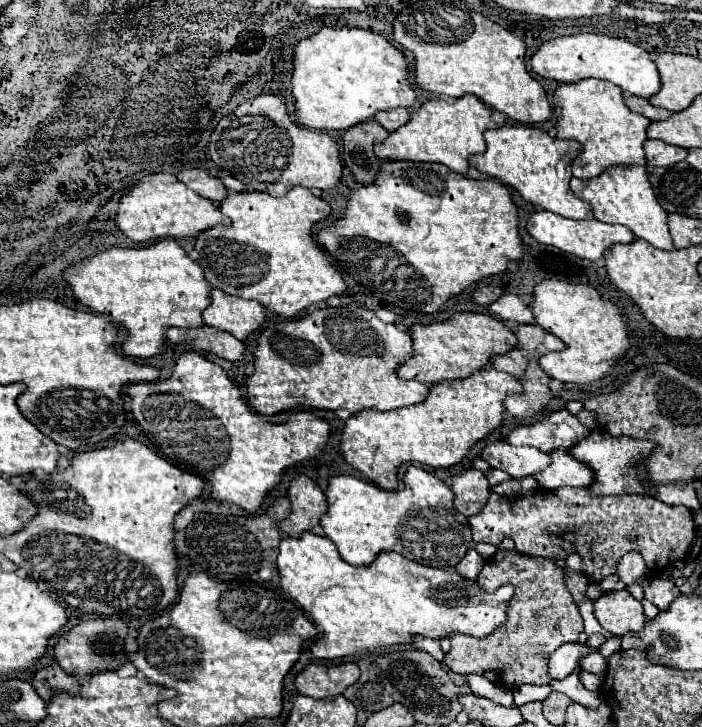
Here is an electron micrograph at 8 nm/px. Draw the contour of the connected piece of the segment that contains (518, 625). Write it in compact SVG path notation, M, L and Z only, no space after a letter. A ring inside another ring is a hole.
M498 550L482 568L478 584L484 590L496 590L504 584L514 584L516 594L508 604L508 622L488 638L452 634L452 650L446 654L446 664L458 674L480 674L500 686L548 684L548 658L562 644L576 642L582 632L582 616L564 586L562 568L550 558L526 558L516 550Z

